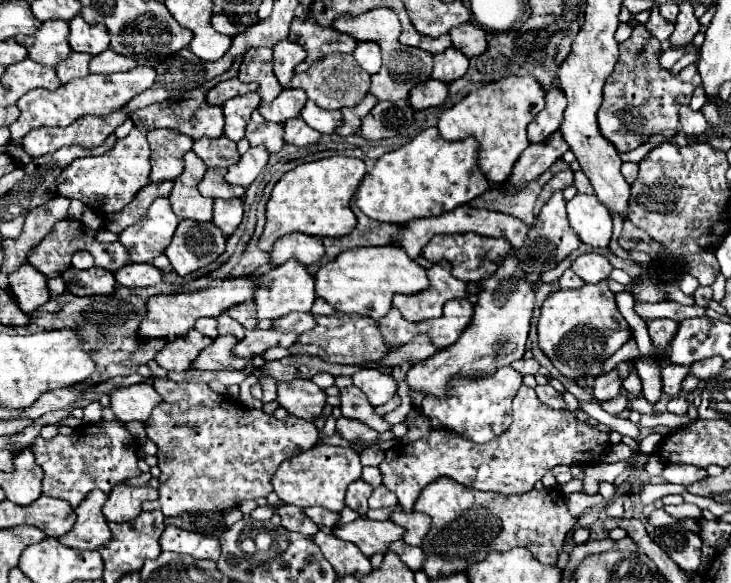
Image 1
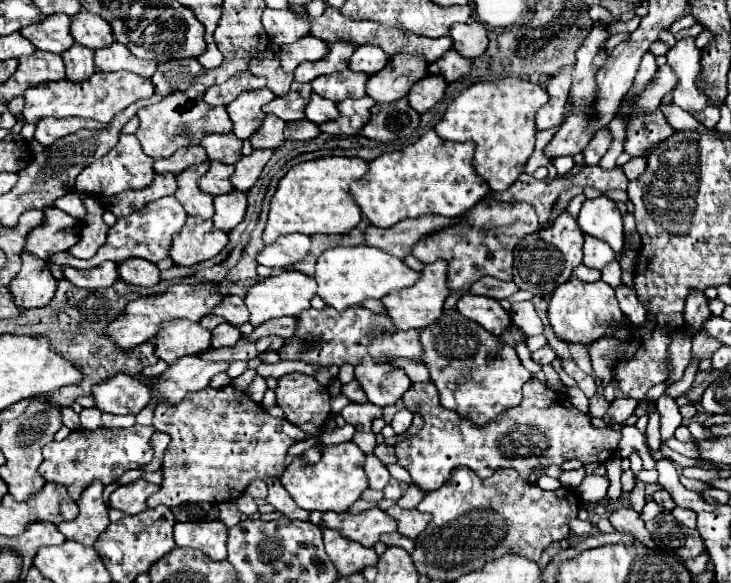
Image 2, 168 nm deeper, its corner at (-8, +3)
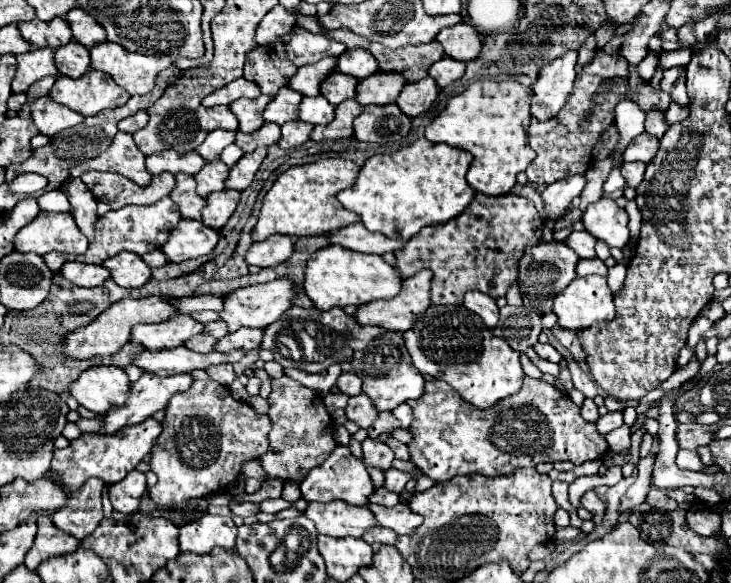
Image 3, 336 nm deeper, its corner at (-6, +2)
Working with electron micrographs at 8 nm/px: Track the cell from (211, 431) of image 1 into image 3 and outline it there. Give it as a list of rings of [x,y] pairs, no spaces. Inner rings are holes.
[[[195,380],[193,386],[169,400],[167,414],[163,420],[163,432],[151,450],[151,470],[157,474],[157,484],[149,490],[155,504],[179,504],[189,498],[203,498],[211,492],[225,490],[241,474],[245,460],[257,460],[265,454],[269,442],[267,434],[271,430],[271,420],[267,414],[257,414],[249,404],[235,400],[227,386],[215,380]]]

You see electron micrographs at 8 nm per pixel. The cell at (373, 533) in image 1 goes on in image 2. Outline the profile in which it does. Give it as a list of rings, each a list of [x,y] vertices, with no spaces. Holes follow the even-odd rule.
[[[377,507],[359,515],[327,511],[323,513],[323,527],[339,531],[341,535],[361,543],[363,547],[373,547],[383,533],[391,533],[397,529],[395,519]]]

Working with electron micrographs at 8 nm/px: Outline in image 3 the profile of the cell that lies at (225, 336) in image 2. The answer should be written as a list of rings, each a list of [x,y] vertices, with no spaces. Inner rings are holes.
[[[199,334],[199,336],[191,338],[189,342],[185,342],[185,346],[187,346],[189,350],[193,350],[193,352],[209,352],[209,350],[213,350],[215,342],[217,342],[217,340],[215,340],[213,336],[209,336],[209,334]]]

